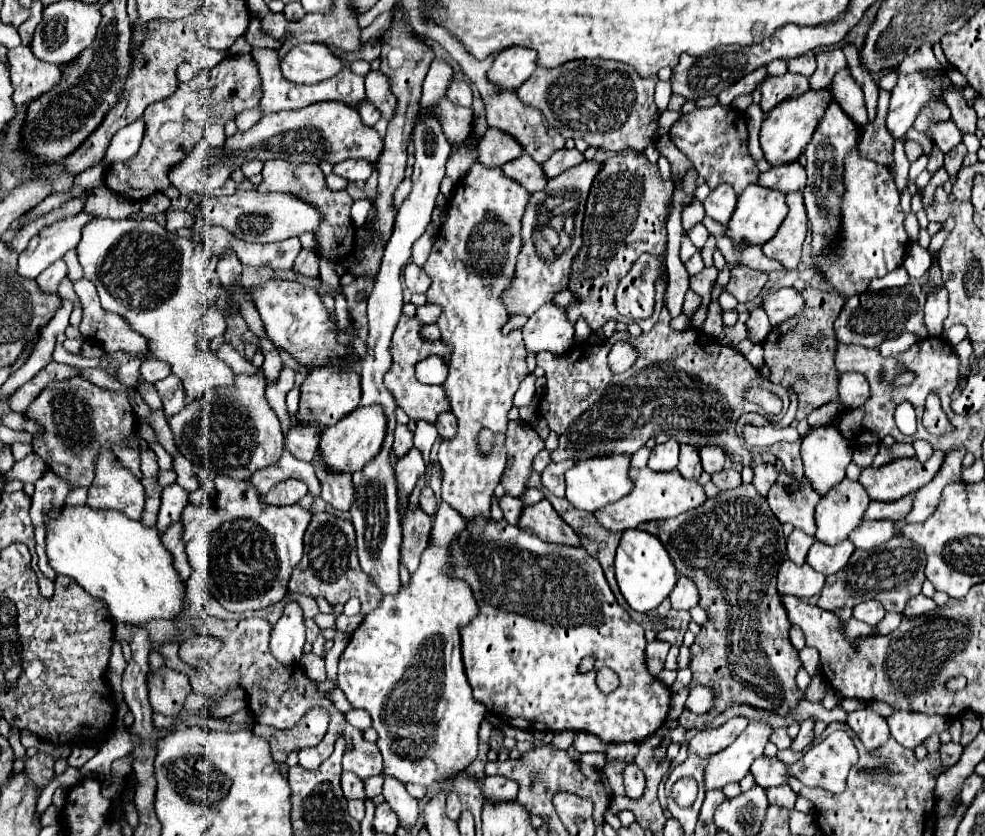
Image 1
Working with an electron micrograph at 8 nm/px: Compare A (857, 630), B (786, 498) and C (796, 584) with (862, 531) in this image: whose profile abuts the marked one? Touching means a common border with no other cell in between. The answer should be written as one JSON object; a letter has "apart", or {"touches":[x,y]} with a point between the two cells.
{"A":"apart","B":"apart","C":"apart"}

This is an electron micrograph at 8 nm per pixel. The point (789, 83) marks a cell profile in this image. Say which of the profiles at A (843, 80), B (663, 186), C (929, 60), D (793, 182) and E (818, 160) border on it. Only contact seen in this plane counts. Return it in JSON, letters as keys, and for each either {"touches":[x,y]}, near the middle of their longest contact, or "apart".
{"A":"apart","B":"apart","C":"apart","D":"apart","E":"apart"}

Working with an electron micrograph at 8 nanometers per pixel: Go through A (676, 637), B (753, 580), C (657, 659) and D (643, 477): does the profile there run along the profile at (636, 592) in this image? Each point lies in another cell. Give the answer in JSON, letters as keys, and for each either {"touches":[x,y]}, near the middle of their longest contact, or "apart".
{"A":"apart","B":{"touches":[663,546]},"C":"apart","D":{"touches":[630,528]}}

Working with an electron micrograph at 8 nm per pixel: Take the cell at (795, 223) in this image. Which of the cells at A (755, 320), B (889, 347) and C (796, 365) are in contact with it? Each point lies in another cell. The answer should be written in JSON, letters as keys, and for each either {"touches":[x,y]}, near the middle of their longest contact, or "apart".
{"A":"apart","B":"apart","C":{"touches":[802,244]}}

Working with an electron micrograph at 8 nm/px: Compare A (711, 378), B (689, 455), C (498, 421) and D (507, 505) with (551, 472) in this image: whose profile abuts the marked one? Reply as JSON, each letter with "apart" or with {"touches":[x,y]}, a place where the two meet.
{"A":{"touches":[563,460]},"B":"apart","C":"apart","D":"apart"}

